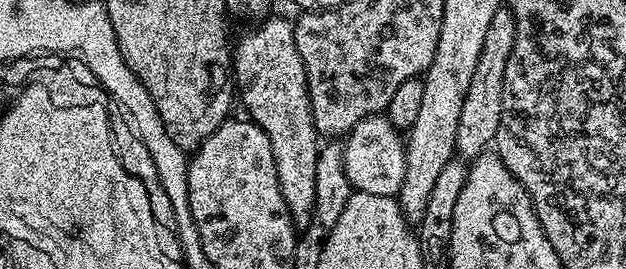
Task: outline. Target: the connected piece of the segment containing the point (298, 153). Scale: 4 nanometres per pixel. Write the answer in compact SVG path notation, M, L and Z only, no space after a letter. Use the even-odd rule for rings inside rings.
M265 18L257 22L253 31L248 31L240 40L235 40L232 57L234 87L238 99L244 102L247 118L264 130L270 137L270 149L274 149L274 165L278 169L278 189L282 189L282 201L286 201L286 209L290 213L292 223L297 229L307 227L314 213L314 169L318 169L321 140L316 133L312 102L306 81L306 69L302 65L302 57L298 57L298 47L294 45L294 23L288 19Z

